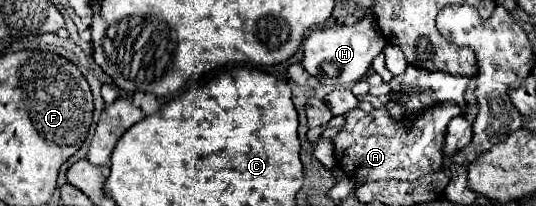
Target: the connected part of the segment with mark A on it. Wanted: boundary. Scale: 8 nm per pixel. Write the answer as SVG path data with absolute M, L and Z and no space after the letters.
M361 95L357 99L359 99L359 105L345 115L345 123L333 139L337 167L343 169L349 179L353 179L357 183L375 181L375 179L407 179L407 181L413 181L425 173L439 171L443 167L445 153L441 153L441 145L445 145L445 141L443 141L445 139L445 125L449 125L449 121L453 117L463 115L465 109L447 101L445 105L435 105L433 109L425 109L425 113L421 113L421 117L413 117L413 121L401 121L399 123L399 121L393 121L393 117L389 117L387 103L379 103L379 97Z

